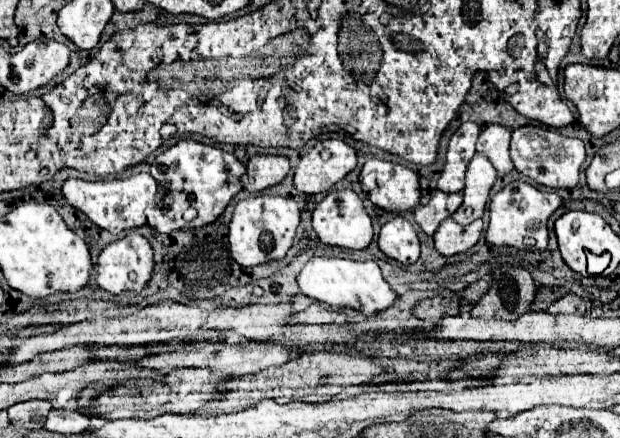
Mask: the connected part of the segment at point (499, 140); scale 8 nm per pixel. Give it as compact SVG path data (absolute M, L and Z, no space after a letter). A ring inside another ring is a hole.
M487 126L477 140L477 152L495 166L499 176L505 176L513 170L513 162L509 158L509 140L511 130L505 126Z

